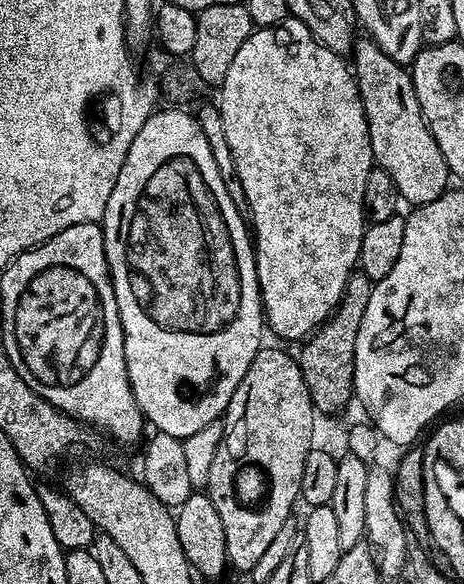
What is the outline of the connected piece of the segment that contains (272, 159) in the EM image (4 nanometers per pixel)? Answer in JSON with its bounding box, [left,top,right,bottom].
[219,17,375,340]

